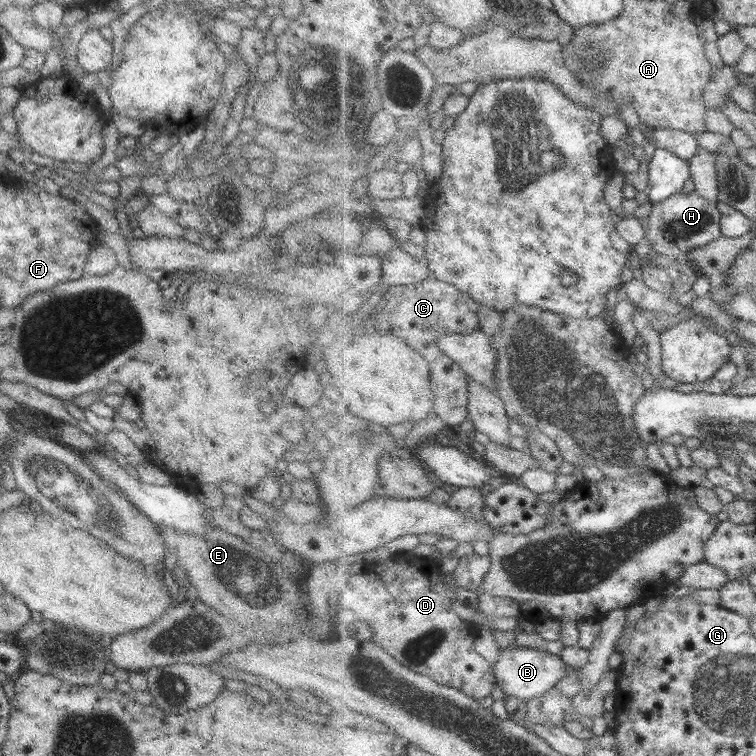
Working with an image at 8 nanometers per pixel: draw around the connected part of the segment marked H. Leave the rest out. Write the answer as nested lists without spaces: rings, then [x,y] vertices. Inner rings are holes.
[[[696,190],[691,193],[675,193],[654,204],[646,231],[652,254],[665,255],[671,262],[684,260],[685,254],[691,249],[709,244],[722,235],[721,215],[718,205],[702,197]]]

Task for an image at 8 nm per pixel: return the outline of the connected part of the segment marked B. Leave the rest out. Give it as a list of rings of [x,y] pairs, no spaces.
[[[517,646],[511,649],[502,649],[498,661],[495,661],[492,667],[497,686],[505,692],[505,695],[518,697],[521,703],[526,703],[545,694],[569,673],[566,663],[562,661],[559,654],[551,654],[541,648]]]

